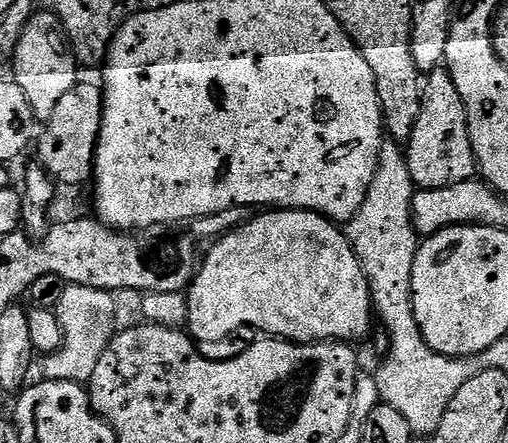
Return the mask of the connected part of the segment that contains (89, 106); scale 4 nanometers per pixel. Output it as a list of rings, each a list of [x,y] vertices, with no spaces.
[[[80,80],[57,102],[53,115],[37,137],[38,164],[51,180],[63,187],[80,187],[92,180],[95,171],[95,148],[103,122],[103,90],[98,84]]]

